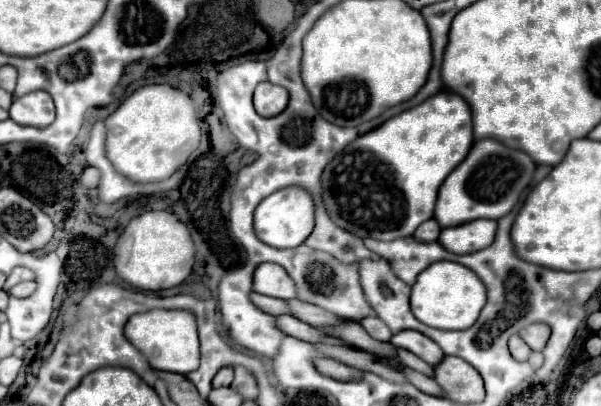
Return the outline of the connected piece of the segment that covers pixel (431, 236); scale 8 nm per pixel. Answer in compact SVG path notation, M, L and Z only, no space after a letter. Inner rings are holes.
M431 218L431 220L427 220L427 222L423 222L417 230L415 230L415 238L417 240L427 240L427 242L435 242L437 238L439 238L439 234L441 234L441 226L439 226L439 222L435 220L435 218Z

